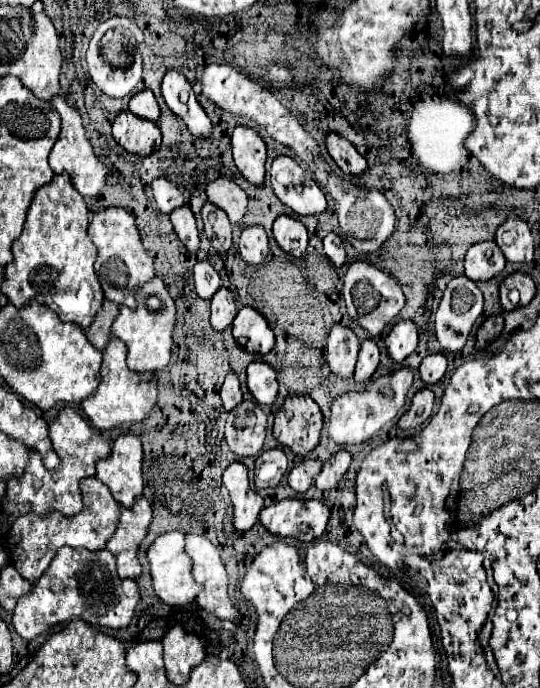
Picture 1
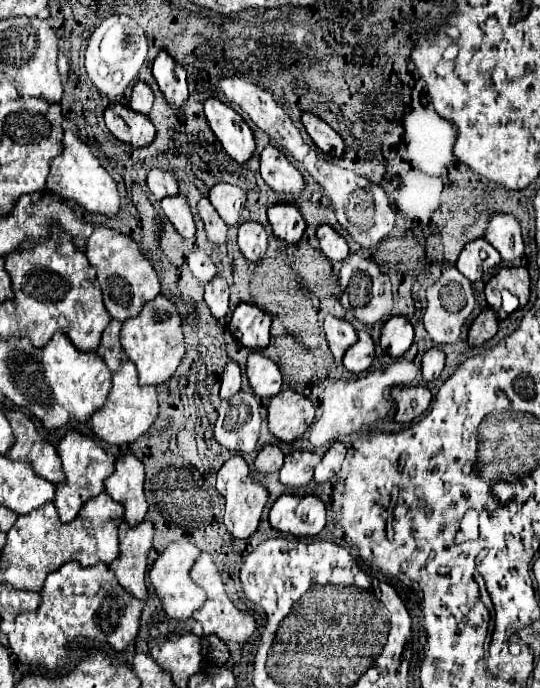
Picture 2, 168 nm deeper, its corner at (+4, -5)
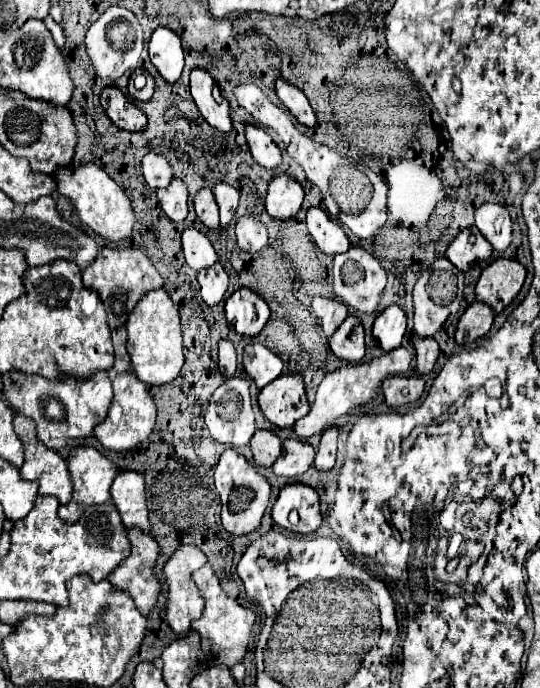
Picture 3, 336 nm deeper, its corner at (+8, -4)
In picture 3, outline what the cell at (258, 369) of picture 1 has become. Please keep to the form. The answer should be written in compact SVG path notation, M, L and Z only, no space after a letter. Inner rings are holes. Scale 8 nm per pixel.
M250 343L244 347L244 369L258 389L262 389L284 373L284 363L262 343Z

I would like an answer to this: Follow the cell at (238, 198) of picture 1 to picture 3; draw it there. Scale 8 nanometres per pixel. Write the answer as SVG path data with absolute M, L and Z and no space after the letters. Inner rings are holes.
M218 183L212 187L212 191L214 191L216 203L220 207L220 227L226 227L234 219L240 193L238 193L238 189L234 189L228 183Z

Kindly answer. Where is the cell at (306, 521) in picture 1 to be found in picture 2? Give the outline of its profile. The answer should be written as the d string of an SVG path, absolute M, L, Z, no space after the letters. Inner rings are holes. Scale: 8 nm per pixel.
M280 496L270 508L270 526L292 536L316 536L324 530L326 508L316 496Z

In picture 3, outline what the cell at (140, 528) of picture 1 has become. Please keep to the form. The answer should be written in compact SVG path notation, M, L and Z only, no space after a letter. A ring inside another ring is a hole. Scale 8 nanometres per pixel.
M130 529L128 539L132 543L132 553L112 571L112 577L108 577L108 581L112 583L112 587L128 593L134 599L134 605L142 615L150 615L150 611L158 605L158 597L162 593L162 585L158 577L154 575L154 565L160 555L160 547L152 535L146 535L140 529Z

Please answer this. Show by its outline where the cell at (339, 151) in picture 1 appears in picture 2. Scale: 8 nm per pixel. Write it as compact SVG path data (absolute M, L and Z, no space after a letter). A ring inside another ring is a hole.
M302 114L302 124L304 124L304 128L306 128L306 132L310 134L310 138L314 140L314 144L322 150L322 152L326 152L326 154L330 154L330 156L336 156L336 158L340 158L340 156L344 156L344 142L342 142L342 138L326 124L326 122L322 122L318 116L314 116L314 114Z

